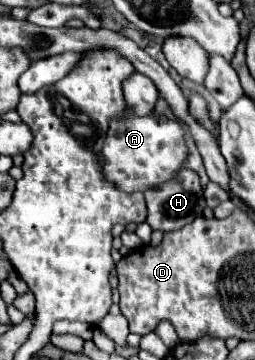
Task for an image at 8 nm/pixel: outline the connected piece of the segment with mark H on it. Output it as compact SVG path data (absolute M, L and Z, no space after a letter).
M183 168L173 182L167 182L159 190L147 190L147 222L153 230L179 230L203 214L205 196L199 174Z

